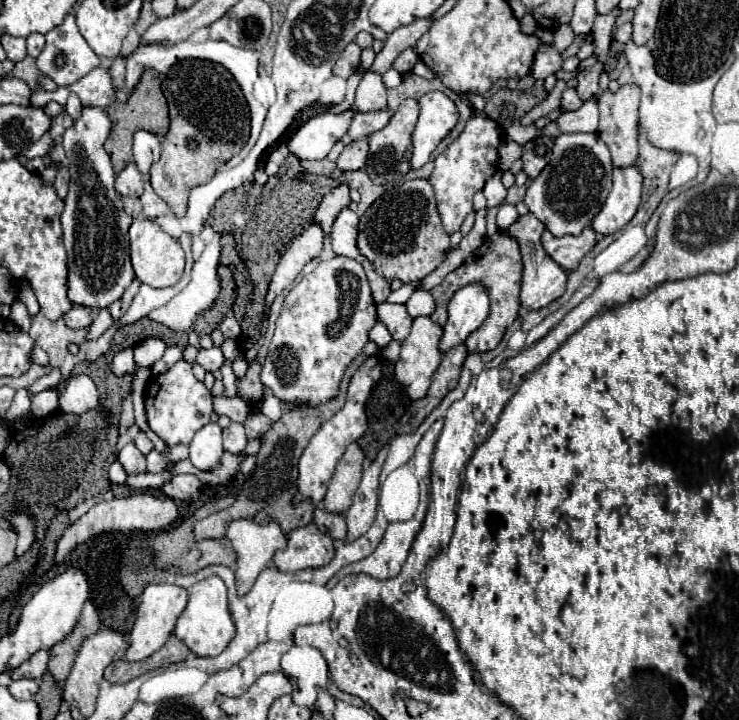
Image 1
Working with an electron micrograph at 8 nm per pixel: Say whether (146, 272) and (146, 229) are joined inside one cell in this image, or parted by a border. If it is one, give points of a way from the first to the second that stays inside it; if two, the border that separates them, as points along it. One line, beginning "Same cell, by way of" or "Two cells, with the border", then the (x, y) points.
Same cell, by way of (146, 251)

